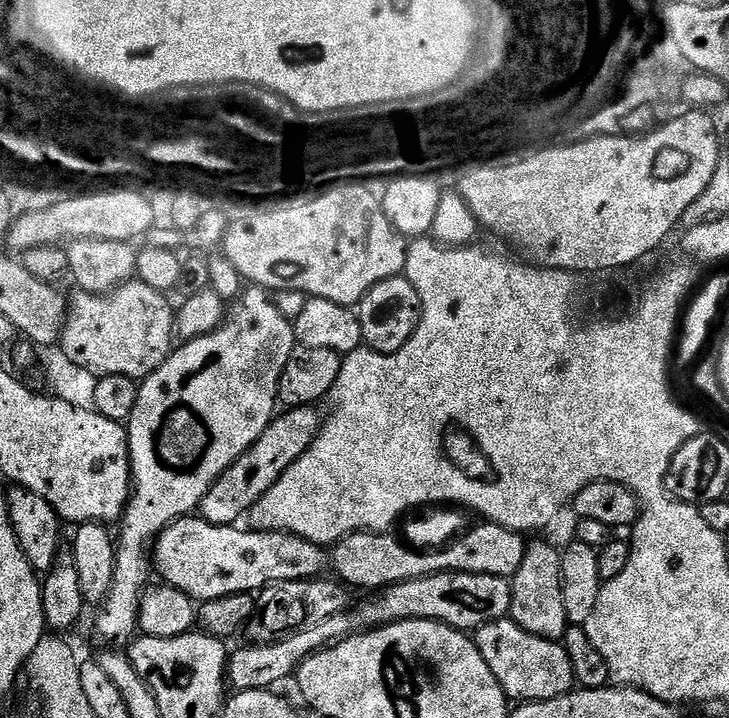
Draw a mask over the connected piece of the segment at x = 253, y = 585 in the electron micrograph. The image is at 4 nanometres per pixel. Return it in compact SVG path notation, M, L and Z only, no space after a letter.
M199 515L183 516L161 532L154 545L154 568L163 583L182 590L191 600L203 602L227 596L259 593L261 588L287 580L314 580L324 568L325 549L289 532L258 532L244 526L217 526Z

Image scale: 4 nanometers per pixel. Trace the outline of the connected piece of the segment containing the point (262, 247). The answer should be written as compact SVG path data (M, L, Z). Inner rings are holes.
M344 182L321 196L312 196L301 204L285 208L268 208L249 216L233 219L228 225L222 245L222 256L233 264L249 285L265 290L289 288L292 292L308 292L309 297L326 298L349 306L359 305L360 299L378 282L403 273L408 257L409 241L397 232L386 218L381 197L360 182Z

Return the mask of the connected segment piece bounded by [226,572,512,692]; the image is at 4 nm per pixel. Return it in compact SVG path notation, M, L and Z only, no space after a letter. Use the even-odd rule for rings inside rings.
M439 572L401 584L390 584L369 596L372 597L361 604L353 603L338 614L330 614L330 618L315 620L310 626L290 632L270 644L245 643L245 648L233 651L228 657L227 683L231 687L233 684L236 692L272 690L277 687L275 684L283 680L291 681L306 658L347 636L357 636L359 632L385 628L387 624L397 624L403 620L437 620L440 624L468 634L490 622L505 619L512 610L512 585L505 577L494 574Z

